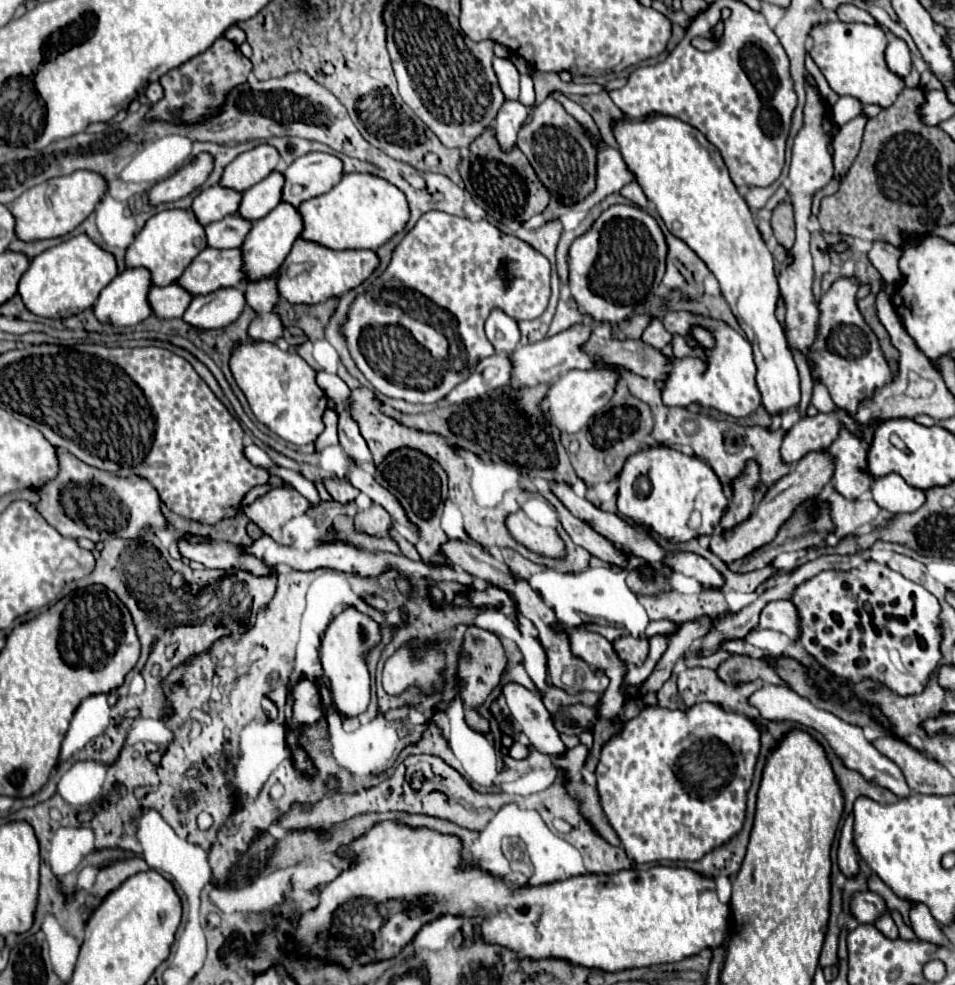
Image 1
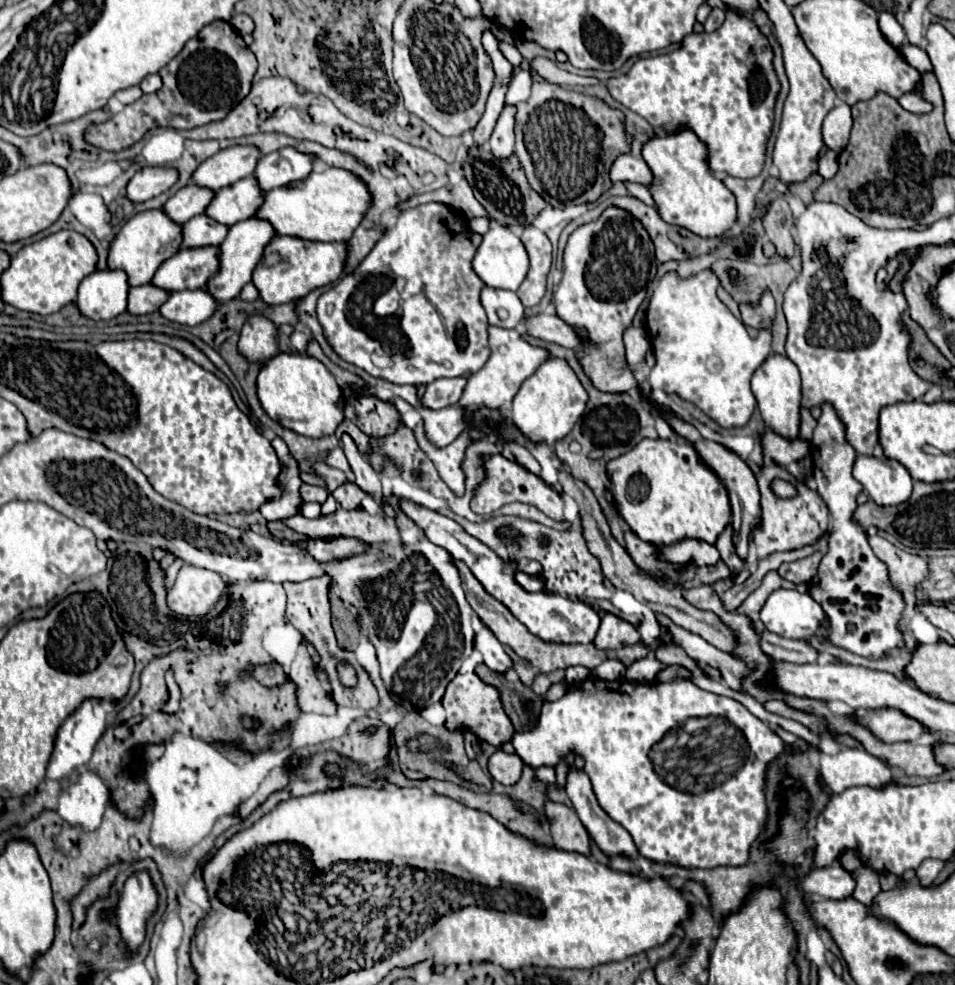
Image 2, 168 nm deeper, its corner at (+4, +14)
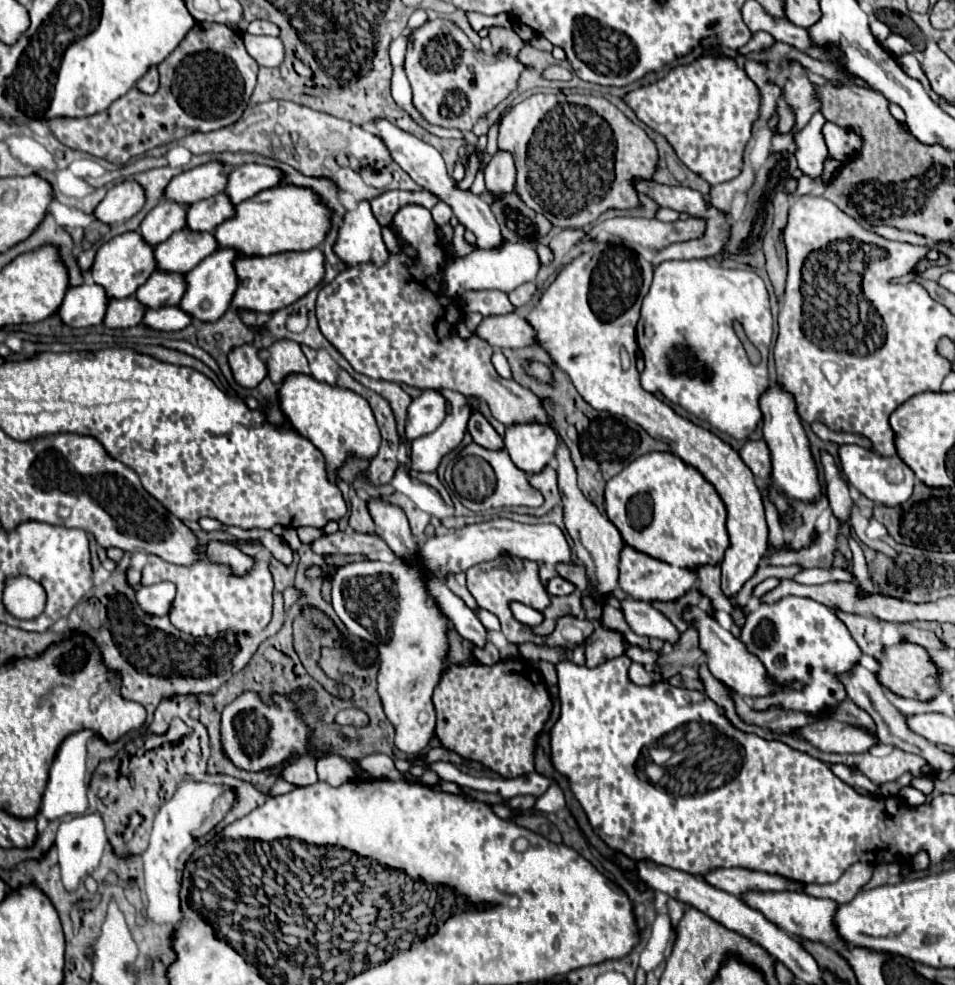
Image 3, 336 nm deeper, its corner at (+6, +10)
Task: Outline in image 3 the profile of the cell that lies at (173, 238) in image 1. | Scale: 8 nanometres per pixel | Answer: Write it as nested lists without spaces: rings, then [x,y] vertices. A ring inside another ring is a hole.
[[[122,233],[108,243],[104,243],[94,259],[94,265],[90,269],[92,281],[100,287],[104,287],[106,295],[110,299],[124,299],[136,293],[136,289],[156,271],[156,261],[154,261],[154,247],[146,245],[138,233]]]

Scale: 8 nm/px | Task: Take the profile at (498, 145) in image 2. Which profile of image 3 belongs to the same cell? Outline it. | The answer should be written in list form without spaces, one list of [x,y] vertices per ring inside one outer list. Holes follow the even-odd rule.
[[[498,151],[488,163],[484,175],[486,175],[486,189],[492,197],[504,197],[512,193],[516,181],[516,169],[510,153]]]

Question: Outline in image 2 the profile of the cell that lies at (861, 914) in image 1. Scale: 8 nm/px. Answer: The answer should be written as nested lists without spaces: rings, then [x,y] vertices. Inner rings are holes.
[[[824,867],[812,871],[806,879],[802,879],[800,887],[804,893],[826,897],[826,899],[848,899],[856,889],[856,881],[850,871],[842,867]]]

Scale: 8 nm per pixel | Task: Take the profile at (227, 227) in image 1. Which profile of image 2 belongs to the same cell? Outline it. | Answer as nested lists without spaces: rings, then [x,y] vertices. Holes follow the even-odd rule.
[[[196,215],[182,227],[182,249],[220,245],[226,239],[226,233],[228,233],[226,225],[212,221],[212,217],[208,215]]]

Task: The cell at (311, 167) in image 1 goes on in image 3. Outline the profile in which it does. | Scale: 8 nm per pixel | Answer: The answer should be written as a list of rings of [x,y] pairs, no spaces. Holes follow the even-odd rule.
[[[258,163],[240,165],[230,171],[224,193],[228,195],[232,205],[238,205],[244,199],[254,197],[254,193],[276,187],[280,179],[282,179],[282,173],[274,167],[266,167]]]

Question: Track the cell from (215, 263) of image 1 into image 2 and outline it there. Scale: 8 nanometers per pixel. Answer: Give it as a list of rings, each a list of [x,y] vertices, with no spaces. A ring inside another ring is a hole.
[[[192,247],[180,249],[168,261],[164,261],[152,285],[160,285],[162,289],[182,291],[182,289],[200,289],[218,273],[220,269],[220,249],[210,247]]]

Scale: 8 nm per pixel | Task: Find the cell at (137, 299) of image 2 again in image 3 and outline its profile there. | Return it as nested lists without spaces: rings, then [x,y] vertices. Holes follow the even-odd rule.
[[[134,297],[114,299],[108,303],[102,323],[110,329],[128,329],[128,327],[134,327],[142,321],[144,311],[146,309]]]

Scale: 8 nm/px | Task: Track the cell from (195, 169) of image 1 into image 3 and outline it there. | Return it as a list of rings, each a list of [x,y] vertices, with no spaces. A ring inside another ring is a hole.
[[[122,181],[114,185],[106,193],[106,197],[96,205],[94,217],[100,223],[116,225],[134,217],[138,209],[142,209],[142,201],[146,201],[146,197],[142,197],[142,189],[138,189],[138,183]]]

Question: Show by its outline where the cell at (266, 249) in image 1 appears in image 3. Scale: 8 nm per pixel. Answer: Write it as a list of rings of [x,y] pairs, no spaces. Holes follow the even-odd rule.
[[[218,249],[204,261],[200,261],[190,273],[186,273],[186,291],[178,303],[178,307],[188,313],[192,319],[214,323],[218,317],[222,317],[230,309],[230,301],[234,295],[234,289],[238,287],[238,277],[234,273],[234,261],[236,261],[234,249]]]

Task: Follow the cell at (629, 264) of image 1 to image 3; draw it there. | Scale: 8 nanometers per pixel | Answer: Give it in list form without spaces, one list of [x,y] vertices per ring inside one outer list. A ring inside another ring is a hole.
[[[596,245],[592,251],[578,255],[570,265],[566,265],[558,277],[552,281],[552,285],[542,293],[540,301],[534,305],[534,309],[526,315],[526,323],[534,327],[536,331],[536,343],[550,355],[554,365],[558,365],[562,371],[568,373],[574,387],[582,395],[582,399],[594,407],[596,411],[606,411],[612,415],[628,417],[630,421],[638,423],[650,437],[664,441],[672,447],[674,455],[678,455],[684,463],[696,467],[720,493],[726,509],[728,509],[728,535],[730,535],[730,549],[724,555],[724,561],[720,565],[722,571],[722,593],[726,597],[736,597],[736,593],[742,589],[742,585],[754,577],[758,563],[768,551],[768,525],[764,519],[764,505],[760,491],[754,485],[754,477],[750,477],[750,469],[742,465],[742,459],[738,453],[720,441],[710,431],[694,425],[692,421],[676,415],[666,403],[662,403],[656,395],[648,393],[640,385],[640,377],[636,371],[636,321],[640,315],[642,297],[648,293],[650,281],[652,281],[652,265],[640,263],[638,255],[622,245]]]

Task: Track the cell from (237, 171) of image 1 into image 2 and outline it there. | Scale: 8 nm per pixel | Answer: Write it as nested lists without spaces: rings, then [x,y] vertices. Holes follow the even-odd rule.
[[[234,145],[212,155],[194,173],[194,181],[202,187],[218,191],[238,179],[250,177],[260,161],[260,151],[254,145]]]

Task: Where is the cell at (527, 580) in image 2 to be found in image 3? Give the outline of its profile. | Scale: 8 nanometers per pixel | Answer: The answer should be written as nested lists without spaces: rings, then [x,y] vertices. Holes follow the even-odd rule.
[[[554,577],[550,581],[550,585],[546,587],[546,591],[550,595],[570,595],[570,593],[576,591],[576,585],[570,583],[570,581],[566,581],[566,579],[562,579],[562,577]]]

